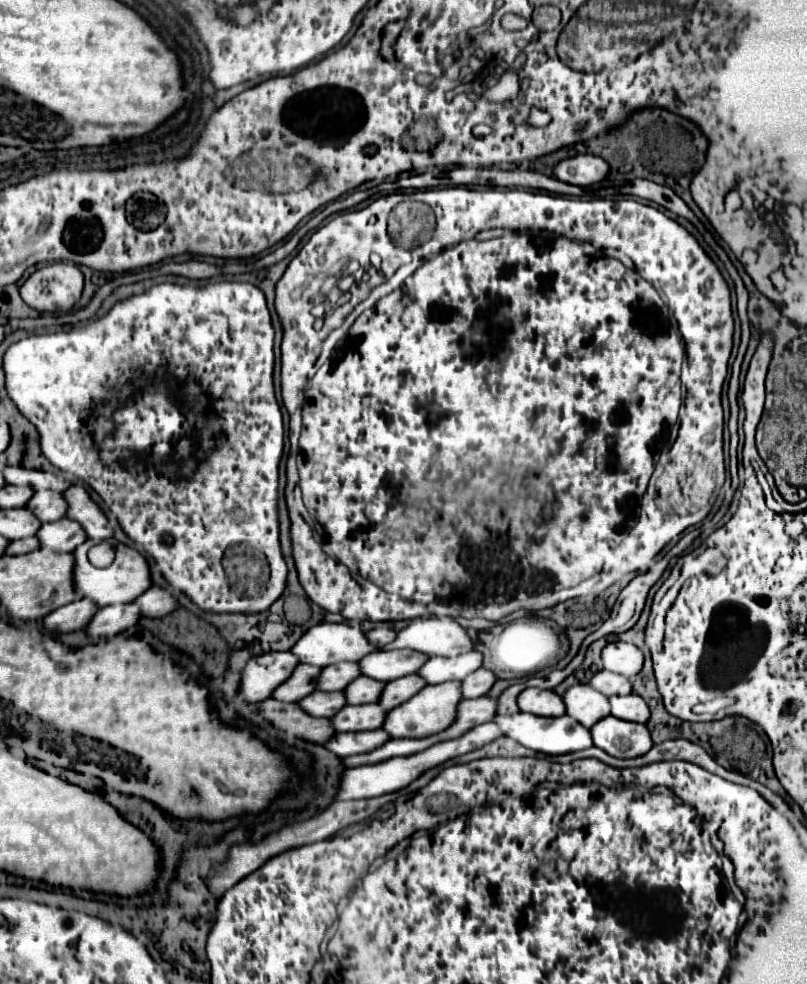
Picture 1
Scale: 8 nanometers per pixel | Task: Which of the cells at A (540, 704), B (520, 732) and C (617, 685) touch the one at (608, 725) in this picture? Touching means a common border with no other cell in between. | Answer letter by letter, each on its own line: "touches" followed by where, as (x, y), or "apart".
A: apart
B: touches (591, 737)
C: apart

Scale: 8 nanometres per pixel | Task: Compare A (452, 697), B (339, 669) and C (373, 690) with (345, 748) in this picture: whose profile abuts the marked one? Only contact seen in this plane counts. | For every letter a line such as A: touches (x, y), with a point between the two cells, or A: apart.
A: touches (387, 731)
B: apart
C: apart

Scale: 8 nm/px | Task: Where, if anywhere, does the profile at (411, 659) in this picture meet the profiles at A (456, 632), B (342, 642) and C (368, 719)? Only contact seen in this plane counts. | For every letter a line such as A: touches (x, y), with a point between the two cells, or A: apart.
A: touches (408, 648)
B: touches (369, 654)
C: apart

